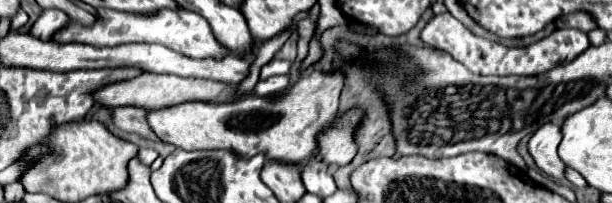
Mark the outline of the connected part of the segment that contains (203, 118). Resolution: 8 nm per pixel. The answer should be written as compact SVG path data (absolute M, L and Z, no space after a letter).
M313 71L311 75L301 77L283 101L247 97L247 101L237 101L231 105L181 103L175 107L149 111L147 125L161 141L185 151L233 149L241 157L267 153L267 159L301 165L315 149L315 133L331 125L337 117L343 81L343 71Z

